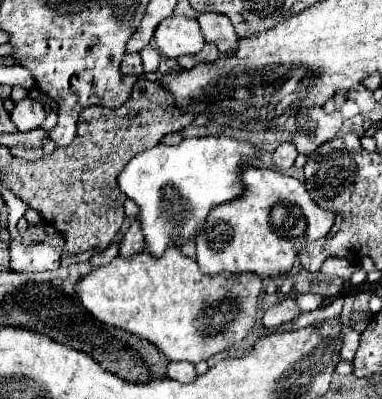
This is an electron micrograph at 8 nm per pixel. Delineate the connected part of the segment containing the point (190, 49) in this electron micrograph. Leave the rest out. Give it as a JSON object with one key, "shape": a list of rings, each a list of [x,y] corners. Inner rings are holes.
{"shape":[[[169,16],[157,26],[155,42],[167,58],[199,52],[199,48],[203,48],[205,44],[199,22],[179,16]]]}

